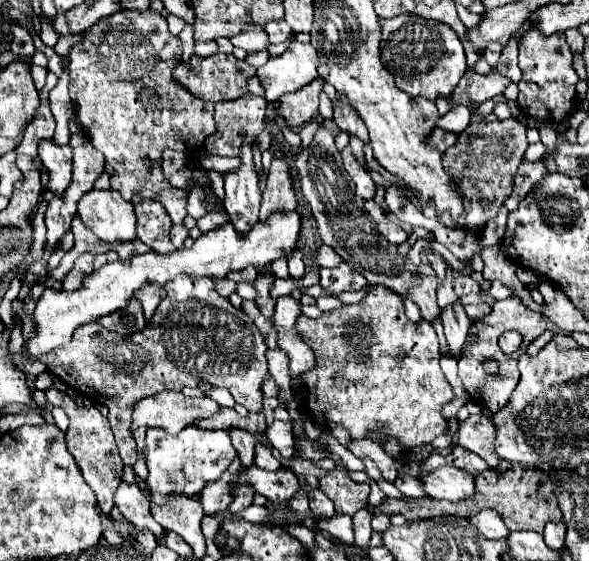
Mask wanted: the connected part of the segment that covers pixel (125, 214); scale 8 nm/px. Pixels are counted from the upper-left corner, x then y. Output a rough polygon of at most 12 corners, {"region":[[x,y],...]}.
{"region":[[88,191],[84,225],[106,243],[136,239],[134,205]]}

